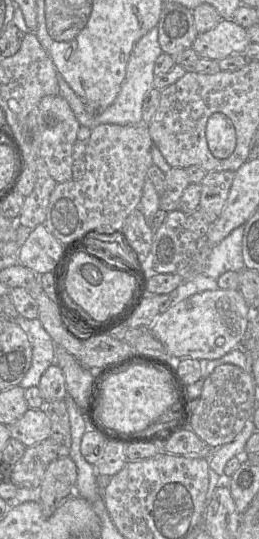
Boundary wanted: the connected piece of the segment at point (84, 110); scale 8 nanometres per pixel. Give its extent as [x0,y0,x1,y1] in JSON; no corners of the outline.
[58,25,162,129]

